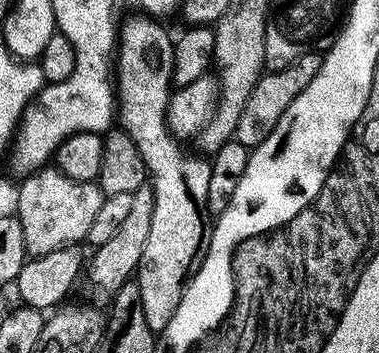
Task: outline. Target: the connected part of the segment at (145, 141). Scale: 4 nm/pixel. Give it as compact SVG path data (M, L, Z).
M133 16L129 23L119 30L119 53L115 58L115 94L119 99L119 126L131 140L135 140L135 148L143 156L149 169L153 187L153 203L155 216L151 220L151 236L147 240L147 248L143 252L141 267L137 270L135 281L143 296L143 312L147 316L147 324L151 324L154 334L164 335L167 324L175 320L175 312L179 312L179 304L183 304L185 290L194 276L203 268L207 260L207 252L211 248L215 215L209 210L211 196L211 170L213 163L200 153L188 154L182 143L169 130L169 99L175 93L173 70L176 68L176 52L174 39L164 30L160 21L149 16Z

